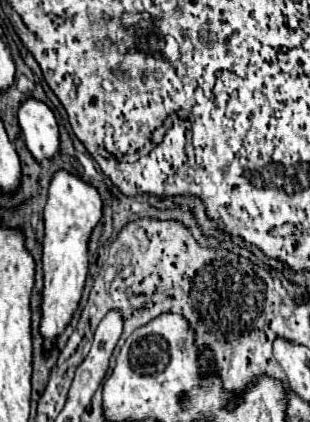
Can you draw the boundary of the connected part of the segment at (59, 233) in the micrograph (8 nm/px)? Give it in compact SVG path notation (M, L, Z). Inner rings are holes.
M58 169L52 175L48 187L48 201L44 207L44 251L42 251L42 269L44 269L44 291L42 291L42 325L44 347L50 347L54 339L70 323L72 313L78 307L82 287L88 273L88 239L102 217L102 197L94 185L84 181L80 175Z

